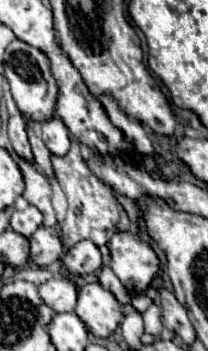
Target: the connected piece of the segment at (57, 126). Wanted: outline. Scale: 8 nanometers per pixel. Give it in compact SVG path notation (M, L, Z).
M59 118L43 122L41 124L41 134L43 134L41 138L43 138L45 146L49 148L49 152L53 156L67 154L67 150L71 146L71 132L67 130L67 126Z

